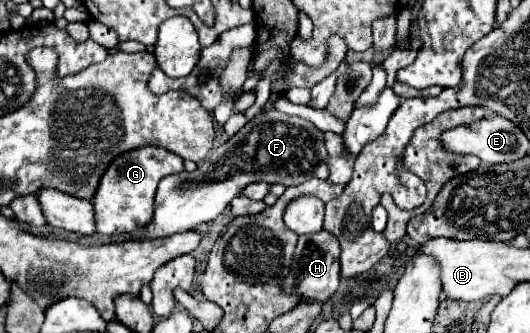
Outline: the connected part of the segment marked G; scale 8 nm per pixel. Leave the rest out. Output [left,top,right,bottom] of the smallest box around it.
[92,145,184,235]

